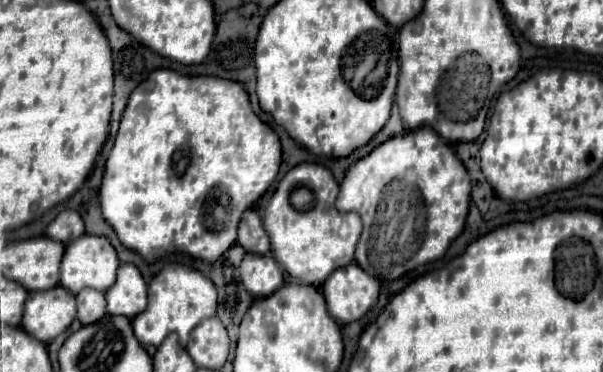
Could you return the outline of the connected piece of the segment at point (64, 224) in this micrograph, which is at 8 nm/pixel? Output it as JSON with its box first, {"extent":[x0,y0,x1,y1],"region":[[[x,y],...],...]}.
{"extent":[45,211,85,245],"region":[[[63,211],[45,231],[45,235],[53,241],[59,241],[63,245],[75,241],[77,237],[81,237],[85,233],[83,227],[83,219],[75,213],[75,211]]]}

